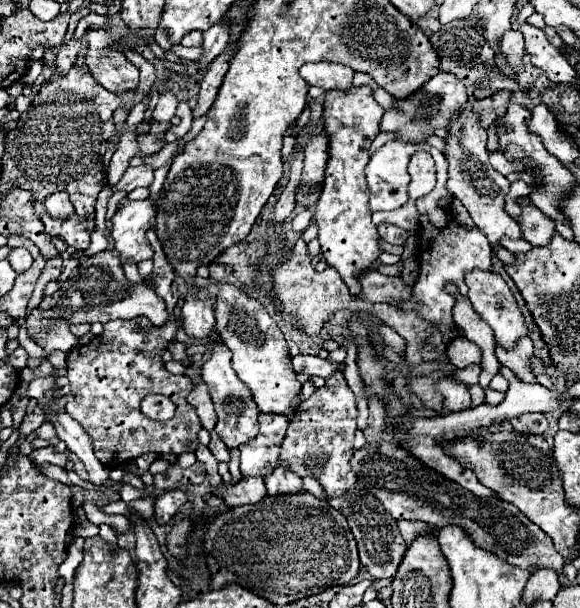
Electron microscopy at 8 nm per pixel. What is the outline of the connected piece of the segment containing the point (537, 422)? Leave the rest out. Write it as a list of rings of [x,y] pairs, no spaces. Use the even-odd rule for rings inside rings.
[[[522,414],[520,418],[510,420],[512,428],[518,432],[528,432],[528,434],[544,434],[548,430],[548,420],[544,414]]]

